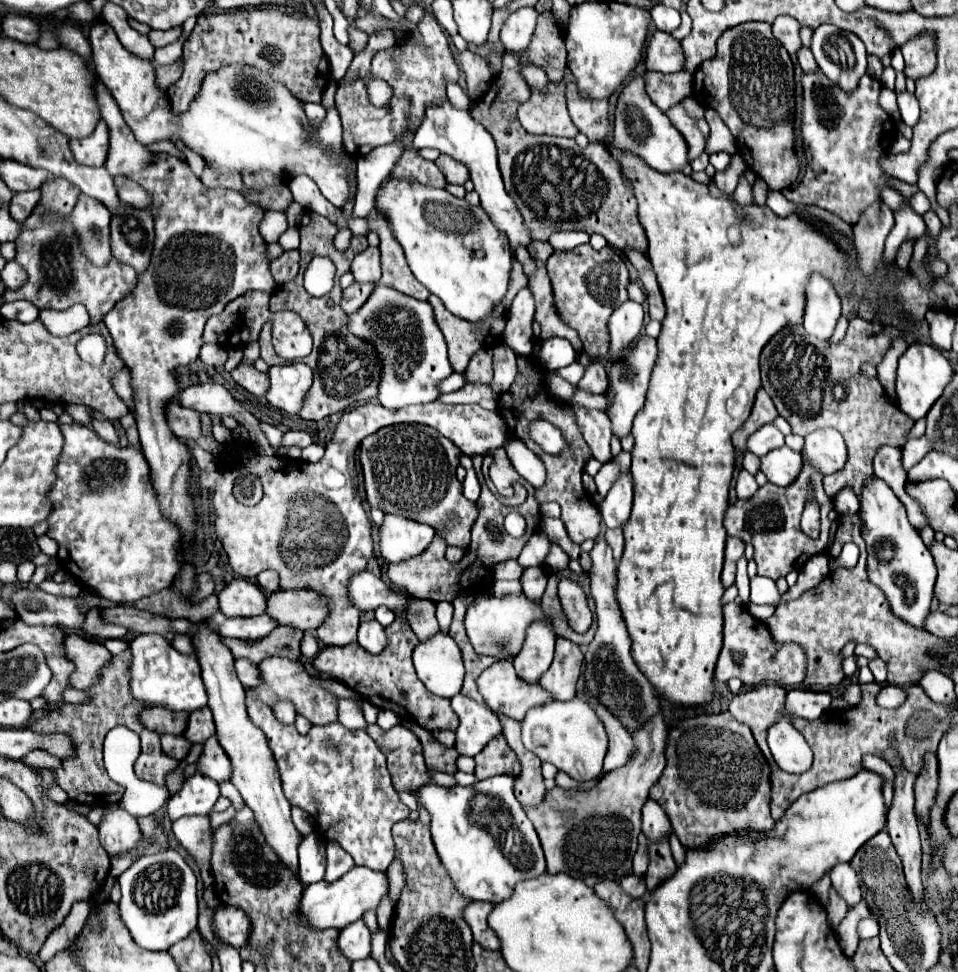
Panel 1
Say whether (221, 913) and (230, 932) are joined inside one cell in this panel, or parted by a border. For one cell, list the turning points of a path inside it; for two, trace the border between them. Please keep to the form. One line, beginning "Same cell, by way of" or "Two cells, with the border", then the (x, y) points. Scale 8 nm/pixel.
Same cell, by way of (226, 929)

